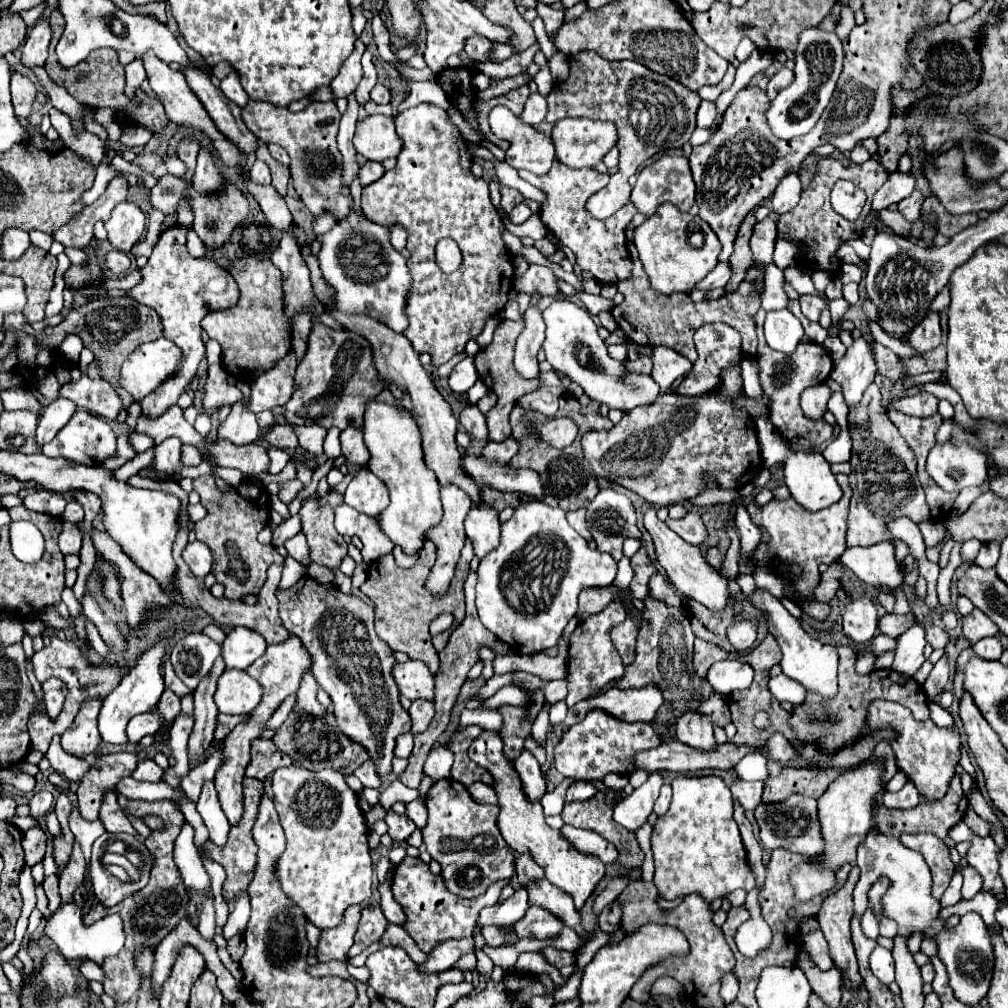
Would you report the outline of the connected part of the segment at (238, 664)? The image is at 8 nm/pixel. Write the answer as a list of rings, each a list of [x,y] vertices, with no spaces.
[[[235,627],[223,643],[223,659],[227,669],[247,669],[267,649],[267,641],[261,633],[247,627]]]

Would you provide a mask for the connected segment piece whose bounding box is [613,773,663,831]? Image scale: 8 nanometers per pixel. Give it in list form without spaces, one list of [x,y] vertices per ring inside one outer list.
[[[649,773],[647,781],[615,807],[613,819],[631,831],[639,829],[653,811],[653,801],[659,797],[661,785],[663,785],[663,775]]]

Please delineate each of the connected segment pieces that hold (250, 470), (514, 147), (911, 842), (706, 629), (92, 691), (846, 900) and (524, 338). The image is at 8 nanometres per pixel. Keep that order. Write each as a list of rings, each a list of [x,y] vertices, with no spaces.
[[[221,439],[221,441],[207,445],[207,449],[219,467],[233,467],[233,469],[243,471],[245,475],[257,475],[257,473],[269,469],[267,449],[257,443],[237,447],[233,443]]]
[[[495,107],[489,115],[489,125],[497,137],[511,143],[511,147],[505,151],[505,161],[511,167],[517,171],[527,169],[535,175],[545,175],[551,169],[555,149],[547,135],[535,131],[523,119],[515,117],[507,107]]]
[[[917,833],[917,835],[901,835],[901,843],[917,853],[921,853],[933,873],[933,897],[941,899],[943,891],[947,889],[955,865],[949,857],[949,847],[931,833]]]
[[[731,597],[731,603],[727,609],[723,611],[709,611],[707,607],[703,607],[701,603],[695,603],[693,599],[689,601],[689,613],[691,613],[691,625],[693,625],[693,633],[699,639],[705,639],[709,643],[719,645],[725,651],[737,653],[729,639],[727,639],[727,627],[733,619],[733,603],[735,597]]]
[[[51,636],[50,640],[49,647],[43,647],[41,651],[37,651],[37,653],[33,655],[31,663],[33,663],[33,669],[35,669],[35,677],[37,677],[39,681],[45,681],[45,679],[49,679],[49,677],[57,677],[57,679],[65,681],[65,685],[67,685],[67,689],[69,689],[69,703],[75,701],[75,707],[69,709],[69,717],[57,717],[57,719],[53,721],[55,733],[61,735],[61,733],[73,723],[73,719],[75,719],[81,703],[83,703],[87,697],[105,699],[105,697],[117,687],[117,683],[119,683],[121,677],[123,677],[123,667],[119,667],[119,665],[111,665],[111,667],[91,667],[89,661],[87,661],[85,655],[77,649],[75,643],[71,643],[71,641],[65,641],[65,643],[63,643],[63,641],[56,636]]]
[[[851,867],[851,873],[845,881],[845,885],[839,889],[839,891],[833,891],[831,895],[827,895],[823,899],[823,905],[821,905],[821,911],[817,913],[817,921],[821,925],[821,931],[829,943],[829,951],[831,951],[831,957],[835,961],[835,965],[847,975],[847,979],[853,983],[853,991],[859,989],[861,985],[861,975],[857,971],[857,957],[855,957],[855,949],[853,949],[853,943],[851,943],[851,931],[849,931],[849,923],[851,923],[851,915],[853,915],[853,889],[859,881],[859,867]]]
[[[531,295],[531,305],[529,305],[529,309],[523,315],[525,329],[519,335],[517,345],[515,345],[513,365],[515,365],[515,371],[523,379],[535,379],[539,375],[537,351],[541,349],[543,339],[545,339],[545,321],[541,317],[541,311],[535,307],[535,303],[539,299],[541,299],[539,295]]]

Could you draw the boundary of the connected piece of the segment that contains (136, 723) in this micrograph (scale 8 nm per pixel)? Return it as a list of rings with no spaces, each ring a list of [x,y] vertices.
[[[141,713],[135,715],[129,725],[127,725],[127,737],[131,743],[139,743],[141,737],[149,735],[149,733],[157,733],[159,729],[159,715],[153,713]]]

